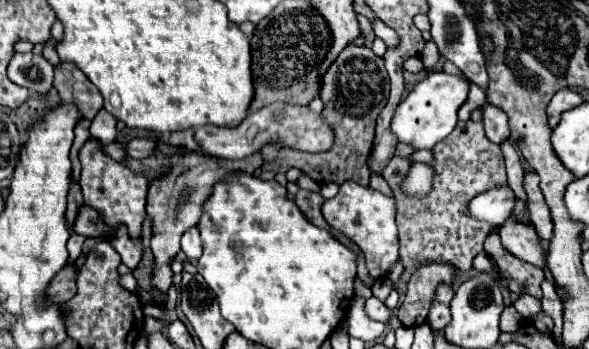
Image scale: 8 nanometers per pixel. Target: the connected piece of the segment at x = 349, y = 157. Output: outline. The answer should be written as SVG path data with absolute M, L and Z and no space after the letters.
M353 43L347 45L327 69L319 97L325 103L321 115L323 119L327 119L327 123L331 123L331 129L335 131L335 143L331 151L311 155L311 153L293 151L285 147L279 151L277 159L265 161L263 169L285 173L291 167L297 167L321 185L331 181L343 183L347 179L353 179L359 185L369 185L367 161L371 157L371 149L375 141L375 123L389 97L389 77L383 59L377 57L365 45L353 45Z

